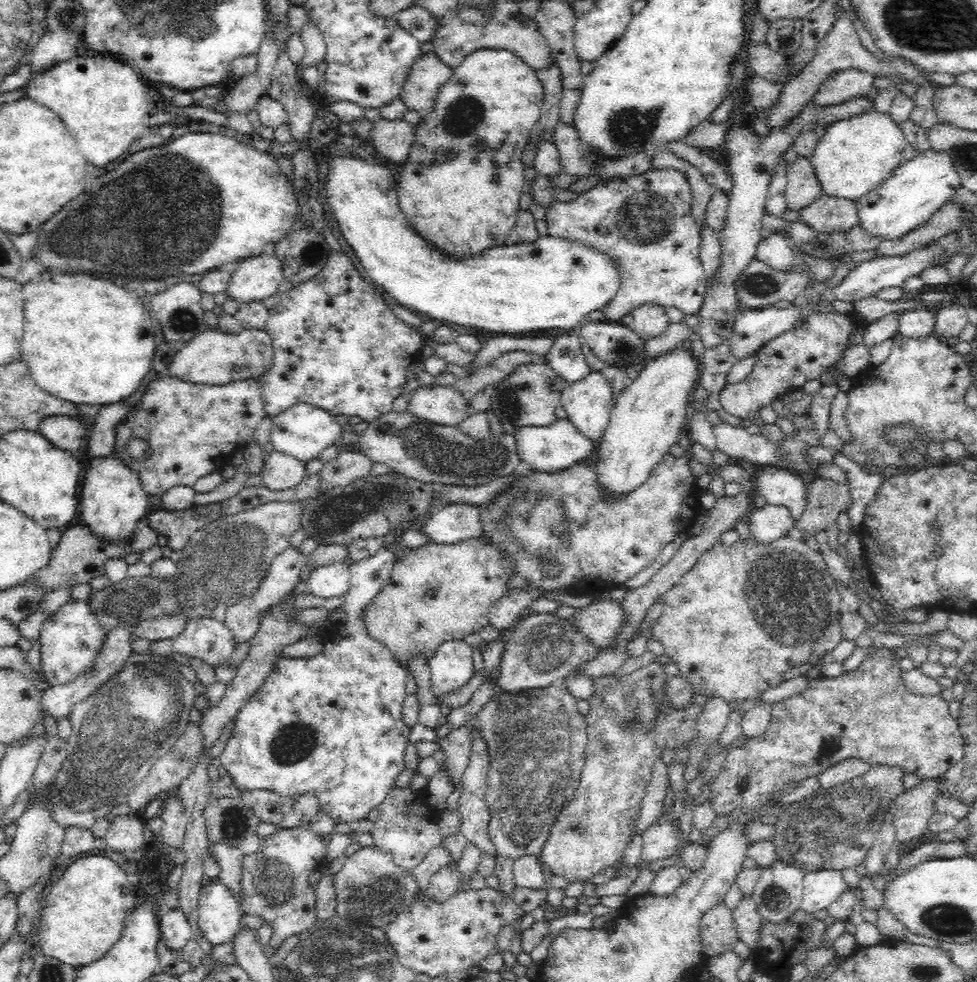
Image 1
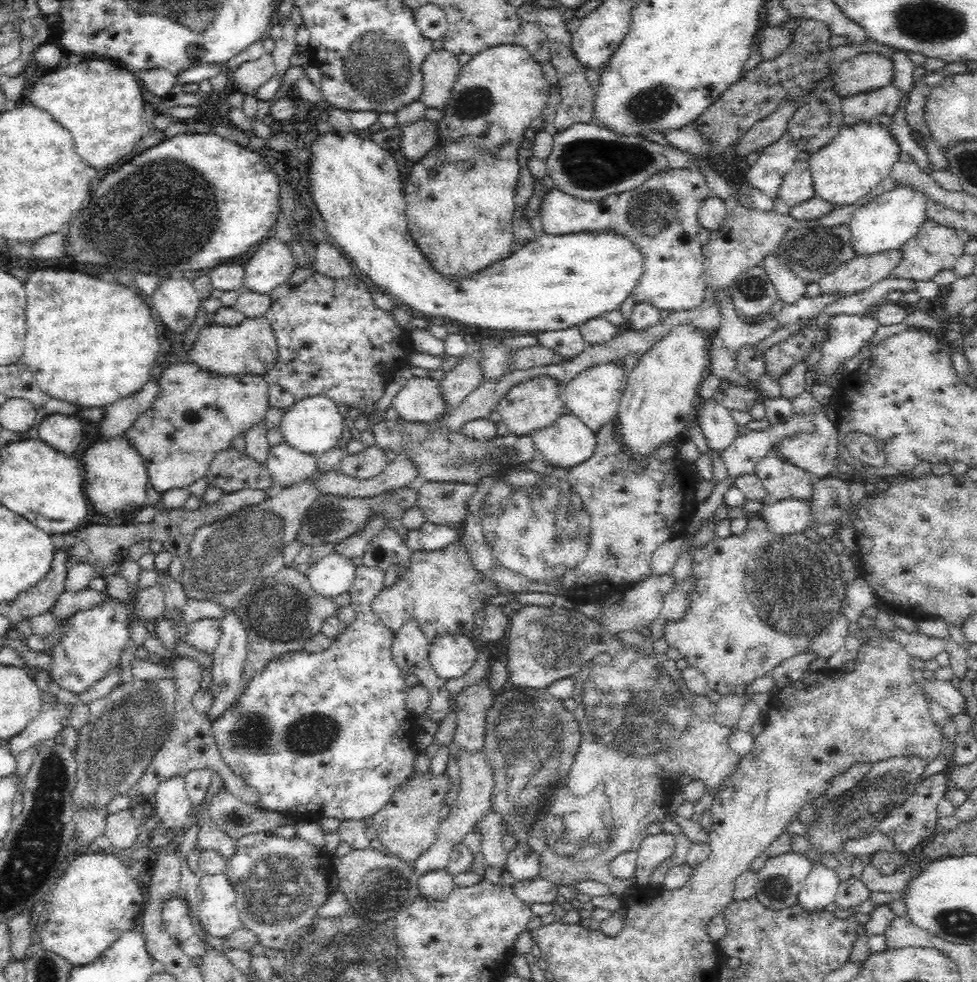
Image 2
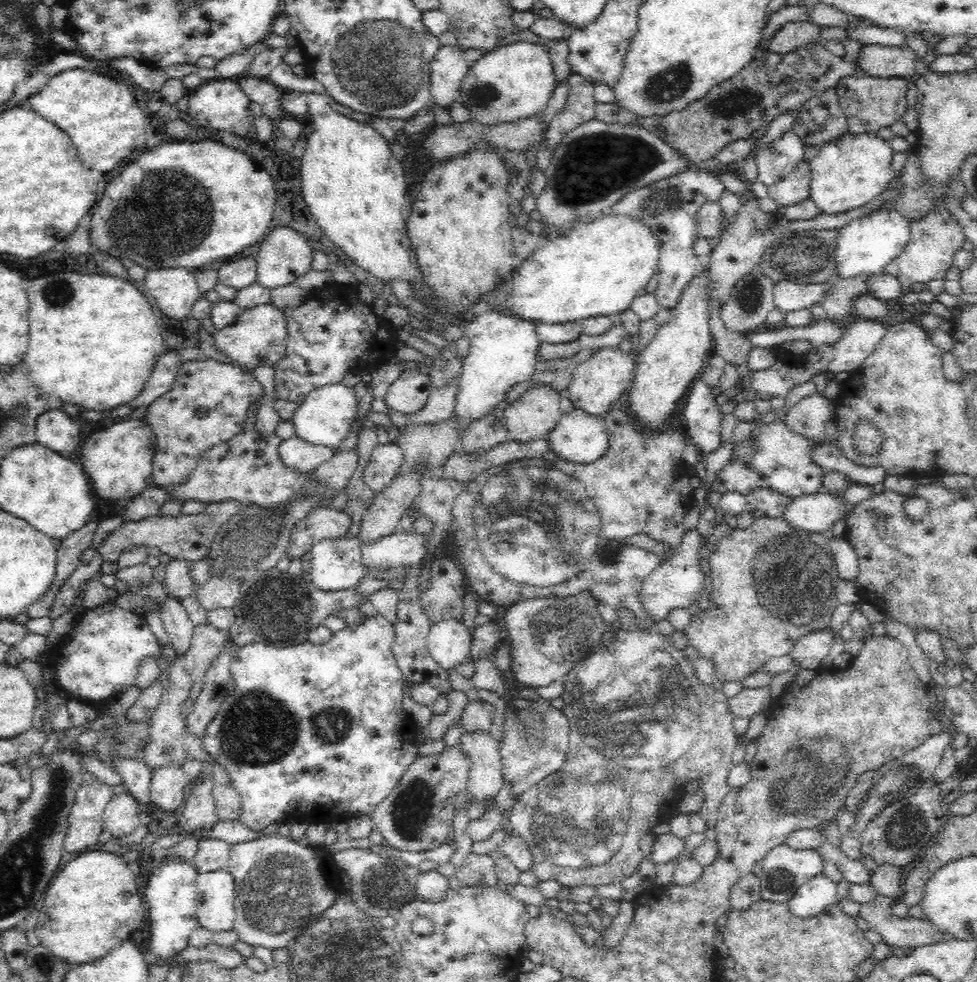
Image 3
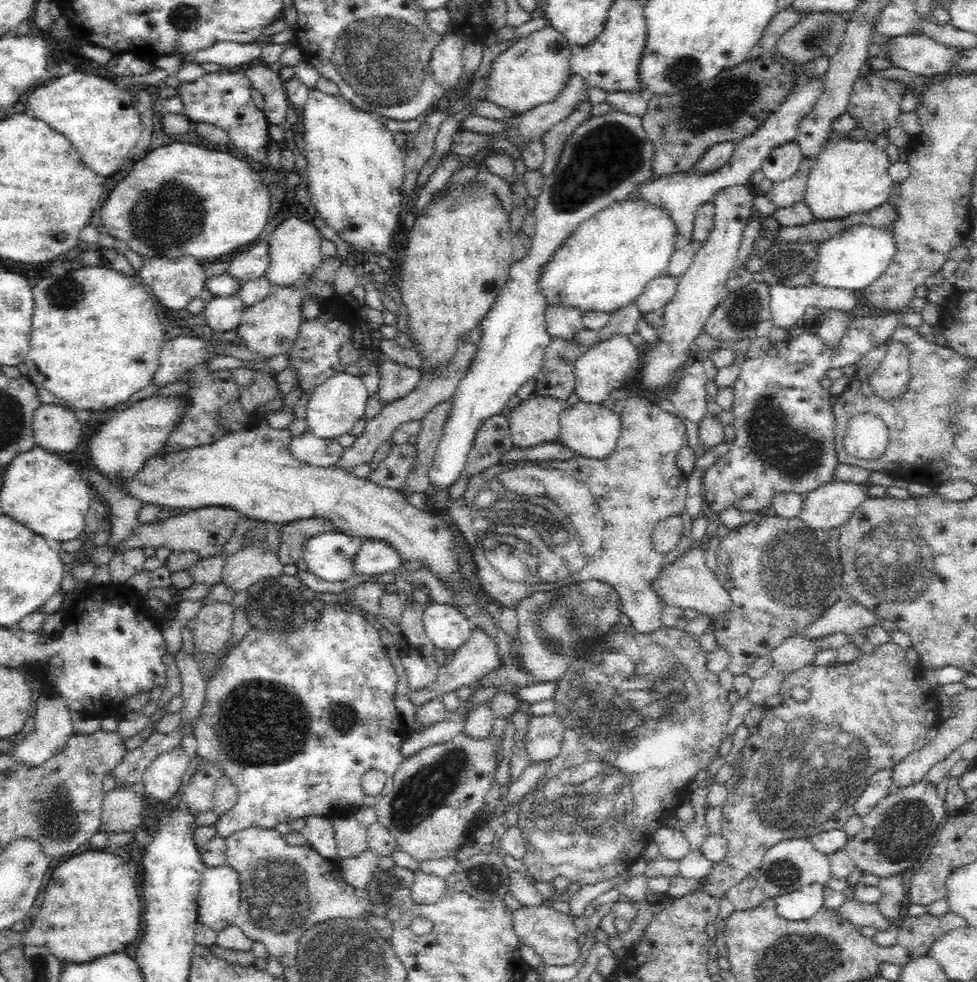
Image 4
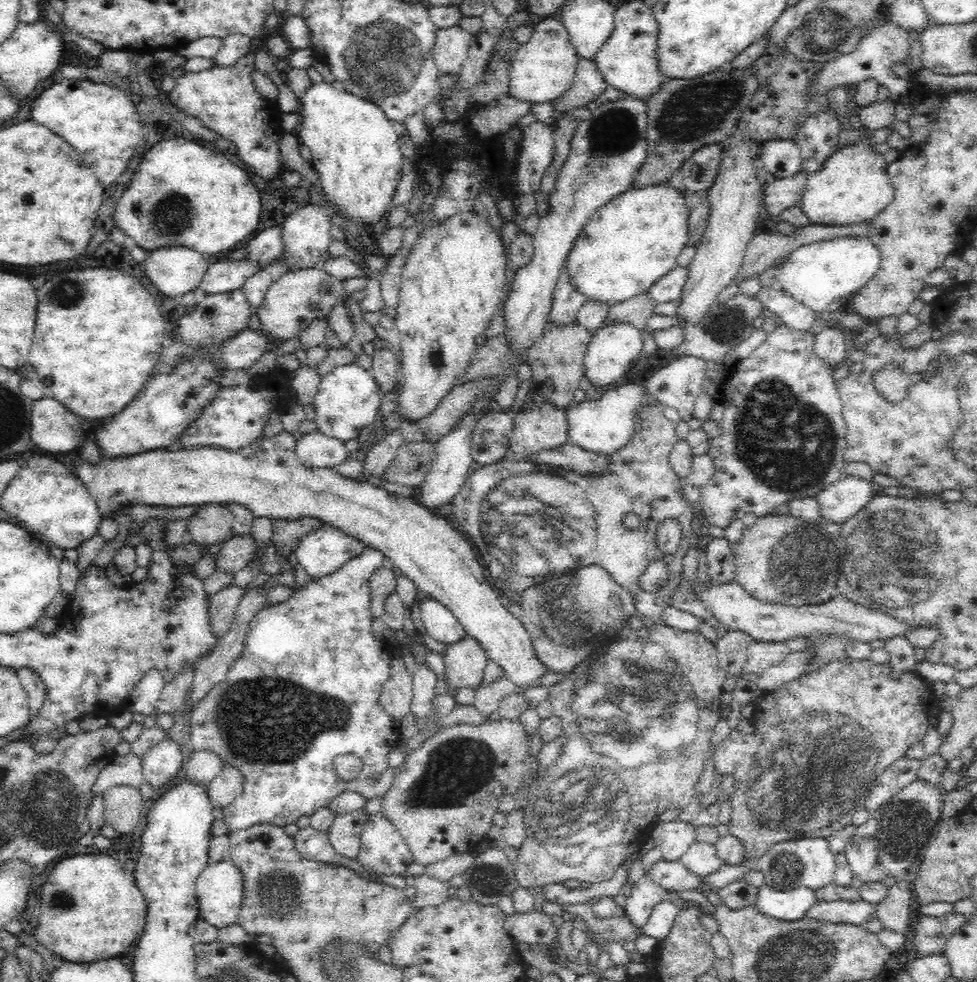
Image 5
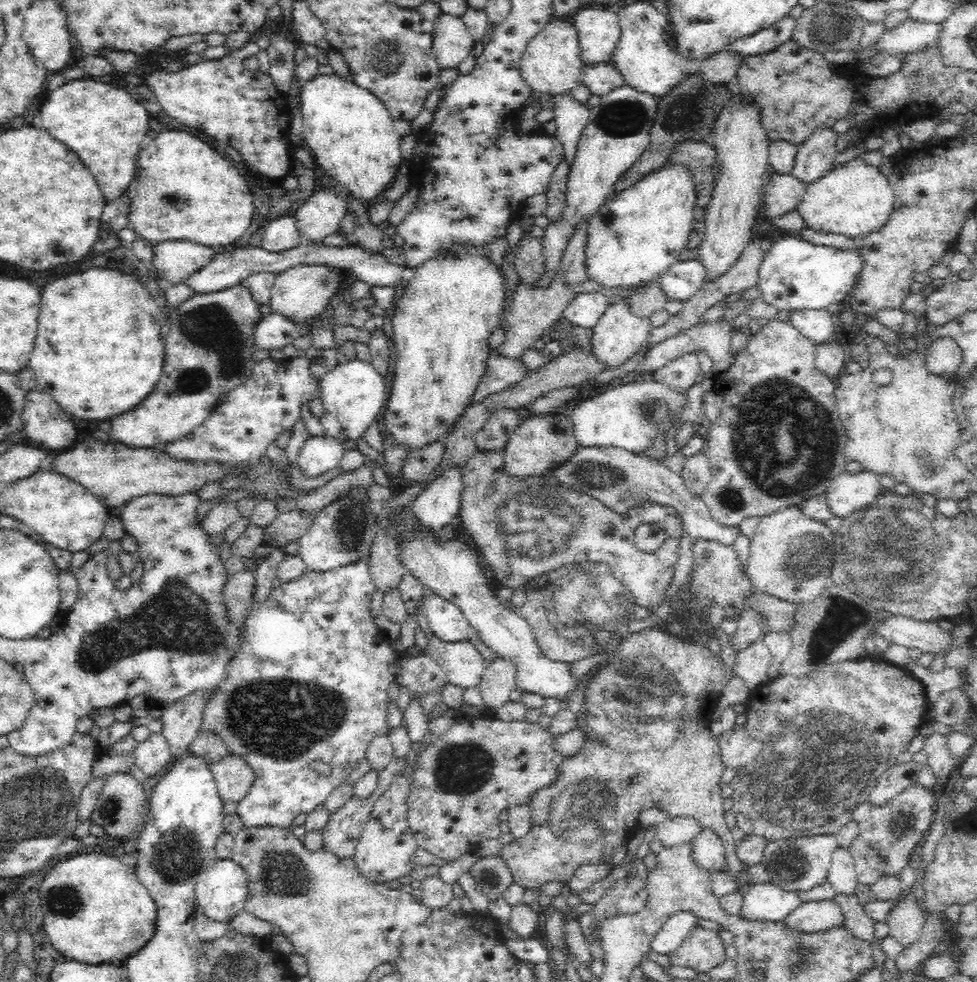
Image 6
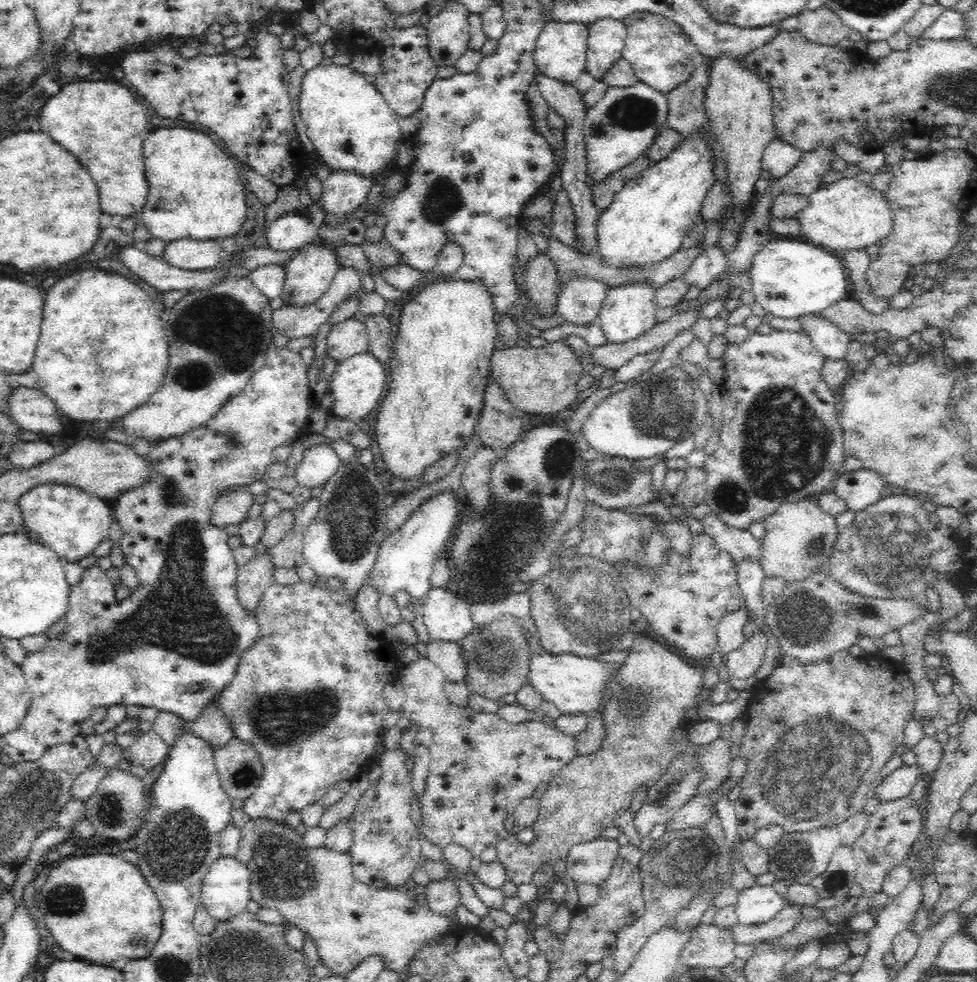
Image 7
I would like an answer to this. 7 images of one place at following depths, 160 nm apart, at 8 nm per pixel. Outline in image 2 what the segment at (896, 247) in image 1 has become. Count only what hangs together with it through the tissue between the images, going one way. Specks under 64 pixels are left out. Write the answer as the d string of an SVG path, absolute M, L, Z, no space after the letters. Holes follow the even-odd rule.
M890 250L871 257L854 257L838 266L836 272L818 280L821 294L828 298L843 299L862 292L889 277L890 271L900 262L901 252Z

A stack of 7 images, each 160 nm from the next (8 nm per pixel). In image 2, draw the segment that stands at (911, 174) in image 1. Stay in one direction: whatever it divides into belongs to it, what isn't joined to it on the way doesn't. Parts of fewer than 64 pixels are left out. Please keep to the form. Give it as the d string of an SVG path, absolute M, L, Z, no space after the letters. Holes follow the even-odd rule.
M899 187L874 198L870 204L860 206L849 224L849 245L856 257L871 257L876 254L899 250L918 232L920 225L927 219L924 214L928 198L921 192Z

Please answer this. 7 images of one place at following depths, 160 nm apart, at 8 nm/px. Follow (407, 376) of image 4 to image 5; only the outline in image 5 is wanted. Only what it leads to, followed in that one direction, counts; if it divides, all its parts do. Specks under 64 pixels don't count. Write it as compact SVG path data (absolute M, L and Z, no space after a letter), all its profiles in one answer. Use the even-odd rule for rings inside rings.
M377 347L374 352L371 376L376 380L382 394L391 392L399 383L399 359L388 347Z

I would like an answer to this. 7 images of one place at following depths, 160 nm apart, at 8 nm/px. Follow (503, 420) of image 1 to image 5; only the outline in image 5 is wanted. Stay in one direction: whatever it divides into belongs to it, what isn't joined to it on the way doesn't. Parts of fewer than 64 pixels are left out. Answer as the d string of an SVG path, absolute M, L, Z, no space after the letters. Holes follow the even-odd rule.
M548 401L541 406L515 412L513 418L515 422L509 439L509 449L516 454L520 454L524 461L531 460L540 452L561 448L569 443L567 438L568 422L565 411L554 407L554 404Z

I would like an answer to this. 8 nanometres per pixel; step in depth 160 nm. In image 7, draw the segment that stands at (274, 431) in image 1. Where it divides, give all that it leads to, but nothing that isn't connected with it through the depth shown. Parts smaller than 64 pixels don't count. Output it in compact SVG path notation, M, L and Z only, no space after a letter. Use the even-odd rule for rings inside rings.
M368 350L362 354L353 354L350 358L338 363L332 375L330 394L334 399L330 415L346 418L356 424L366 419L372 410L377 409L383 398L385 386L388 385L384 363L380 362Z

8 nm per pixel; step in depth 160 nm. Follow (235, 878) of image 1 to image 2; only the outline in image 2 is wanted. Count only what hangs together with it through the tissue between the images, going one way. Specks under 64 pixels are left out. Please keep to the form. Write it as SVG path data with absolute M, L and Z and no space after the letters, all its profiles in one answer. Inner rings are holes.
M198 811L195 815L198 817L196 847L199 850L216 850L228 860L236 852L236 840L220 830L206 811Z

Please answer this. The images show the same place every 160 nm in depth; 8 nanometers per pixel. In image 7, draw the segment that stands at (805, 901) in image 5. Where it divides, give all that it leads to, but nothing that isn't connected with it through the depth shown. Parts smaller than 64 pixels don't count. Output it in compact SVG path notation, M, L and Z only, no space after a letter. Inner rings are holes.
M755 885L739 892L735 914L740 924L756 926L772 920L785 905L783 896L774 886Z

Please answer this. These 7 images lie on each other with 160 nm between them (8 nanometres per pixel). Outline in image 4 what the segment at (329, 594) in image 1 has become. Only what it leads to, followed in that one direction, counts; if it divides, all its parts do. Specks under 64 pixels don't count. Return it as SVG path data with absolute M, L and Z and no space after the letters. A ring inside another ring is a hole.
M336 530L323 532L304 541L301 558L314 576L343 582L351 578L352 563L363 541Z

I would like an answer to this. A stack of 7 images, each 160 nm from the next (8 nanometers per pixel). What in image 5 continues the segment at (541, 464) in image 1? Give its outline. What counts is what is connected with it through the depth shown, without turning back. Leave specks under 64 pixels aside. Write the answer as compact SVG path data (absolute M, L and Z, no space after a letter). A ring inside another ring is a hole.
M622 384L613 390L607 390L598 400L586 400L566 408L568 422L568 441L588 452L604 452L612 455L631 444L639 432L648 404L648 390L642 384Z

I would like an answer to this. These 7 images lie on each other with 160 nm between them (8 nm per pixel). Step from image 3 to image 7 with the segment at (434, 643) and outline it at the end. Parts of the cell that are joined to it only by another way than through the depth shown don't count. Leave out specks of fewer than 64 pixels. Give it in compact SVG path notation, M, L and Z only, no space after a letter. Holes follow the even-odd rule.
M449 587L431 588L419 602L431 640L457 643L475 626L469 605Z

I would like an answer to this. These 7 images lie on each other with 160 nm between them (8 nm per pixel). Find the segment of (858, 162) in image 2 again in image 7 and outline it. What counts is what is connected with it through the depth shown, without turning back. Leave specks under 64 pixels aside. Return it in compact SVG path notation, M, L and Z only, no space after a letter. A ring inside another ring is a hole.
M844 178L823 185L808 197L808 206L798 212L795 218L798 219L808 243L823 247L834 255L878 245L882 238L892 232L893 214L884 193L857 178Z

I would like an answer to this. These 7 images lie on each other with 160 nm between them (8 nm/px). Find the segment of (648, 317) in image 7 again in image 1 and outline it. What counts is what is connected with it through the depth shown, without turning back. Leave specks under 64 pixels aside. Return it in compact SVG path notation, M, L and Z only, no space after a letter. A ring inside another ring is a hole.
M595 371L568 384L561 392L561 406L568 414L567 420L595 443L608 428L614 402L612 384L604 374Z

